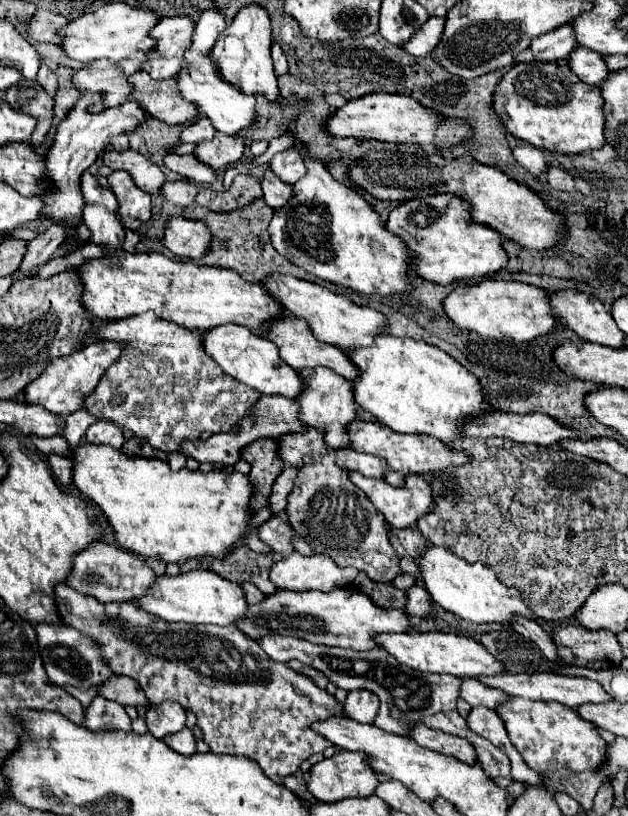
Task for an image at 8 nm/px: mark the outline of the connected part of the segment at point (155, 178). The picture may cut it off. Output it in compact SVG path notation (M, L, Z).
M131 149L125 151L125 153L117 153L117 151L105 153L103 163L107 167L111 167L113 171L115 169L127 171L129 177L133 179L133 183L149 195L159 193L163 183L167 181L165 175L161 173L161 169L155 163L151 163L147 157L143 157L141 153L131 151Z

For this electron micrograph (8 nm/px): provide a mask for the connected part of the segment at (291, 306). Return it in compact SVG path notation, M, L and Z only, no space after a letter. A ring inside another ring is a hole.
M281 275L279 281L265 277L261 285L267 289L267 293L277 299L277 303L287 309L297 319L305 319L311 327L313 335L323 343L333 343L335 347L369 347L373 343L373 337L379 333L381 327L385 327L385 317L371 309L371 307L359 307L351 303L349 299L331 293L329 289L309 283L305 279L297 279L293 275Z

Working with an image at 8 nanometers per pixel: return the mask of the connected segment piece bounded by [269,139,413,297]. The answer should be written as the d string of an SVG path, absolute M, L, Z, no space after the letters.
M295 139L293 147L297 147L299 153L303 153L307 175L293 185L293 197L289 201L289 205L293 207L279 207L273 213L273 219L269 223L269 235L271 235L273 247L281 255L285 255L291 263L303 267L307 273L323 281L329 281L333 285L351 287L353 291L367 293L367 295L381 295L381 297L409 291L411 289L409 277L413 275L413 271L407 267L409 253L403 241L385 229L385 223L381 221L381 217L357 191L335 181L329 169L323 165L323 161L315 159L299 139Z

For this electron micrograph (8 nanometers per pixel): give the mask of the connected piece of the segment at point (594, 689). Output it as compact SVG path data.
M503 671L503 675L493 675L487 679L479 679L487 687L495 687L505 691L507 695L533 699L533 701L559 701L571 709L577 709L583 703L605 703L611 701L611 697L603 691L603 687L597 681L591 681L587 677L571 677L571 675L557 675L557 673L509 673Z

